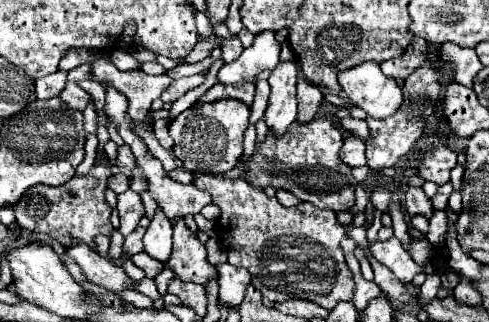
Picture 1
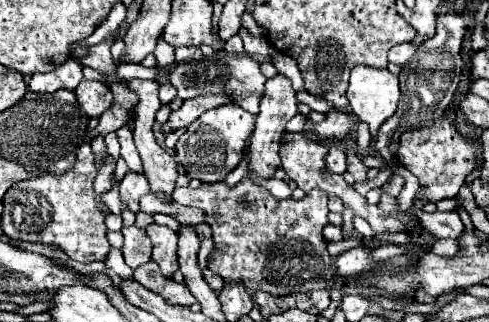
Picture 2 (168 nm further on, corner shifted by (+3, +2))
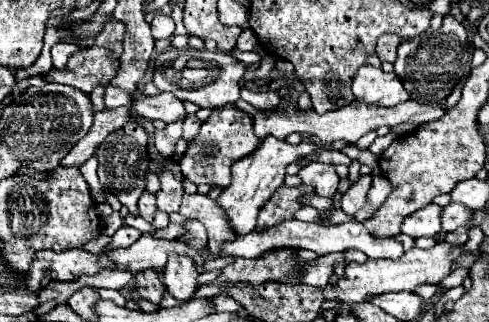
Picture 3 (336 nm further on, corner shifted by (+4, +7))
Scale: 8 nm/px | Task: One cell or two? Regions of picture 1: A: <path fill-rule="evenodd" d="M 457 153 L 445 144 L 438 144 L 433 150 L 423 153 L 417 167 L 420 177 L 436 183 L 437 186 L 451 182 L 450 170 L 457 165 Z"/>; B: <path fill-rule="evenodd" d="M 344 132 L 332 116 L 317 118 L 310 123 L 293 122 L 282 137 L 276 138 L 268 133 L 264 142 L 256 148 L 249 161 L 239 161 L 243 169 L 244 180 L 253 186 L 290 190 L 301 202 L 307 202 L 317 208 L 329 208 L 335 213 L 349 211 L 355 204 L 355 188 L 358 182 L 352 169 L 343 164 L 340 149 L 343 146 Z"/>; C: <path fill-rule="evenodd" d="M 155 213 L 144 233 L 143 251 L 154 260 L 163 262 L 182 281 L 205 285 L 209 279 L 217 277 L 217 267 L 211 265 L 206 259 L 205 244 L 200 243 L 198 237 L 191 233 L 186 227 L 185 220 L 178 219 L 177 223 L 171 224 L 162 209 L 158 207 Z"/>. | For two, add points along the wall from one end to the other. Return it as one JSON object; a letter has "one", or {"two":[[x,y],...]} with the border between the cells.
{"A":"one","B":"one","C":{"two":[[173,224],[172,251],[166,260],[166,265]]}}

